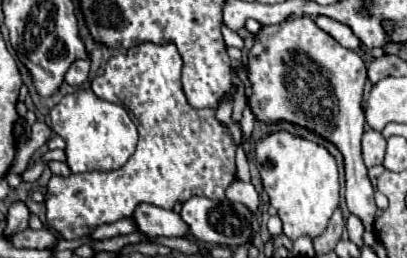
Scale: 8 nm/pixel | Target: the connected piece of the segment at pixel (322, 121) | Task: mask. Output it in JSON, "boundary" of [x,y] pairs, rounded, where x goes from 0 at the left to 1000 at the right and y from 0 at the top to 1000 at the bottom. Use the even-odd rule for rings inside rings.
{"boundary":[[[725,62],[681,101],[646,101],[612,194],[607,287],[622,333],[617,426],[636,465],[681,473],[705,465],[774,504],[818,550],[848,612],[853,690],[853,806],[872,829],[902,899],[916,899],[926,798],[916,775],[916,721],[902,690],[902,651],[887,628],[887,527],[897,488],[892,450],[892,333],[902,279],[892,225],[843,186],[823,147],[794,124],[759,62]],[[764,240],[808,310],[813,357],[794,357],[794,318],[764,318]]]}

